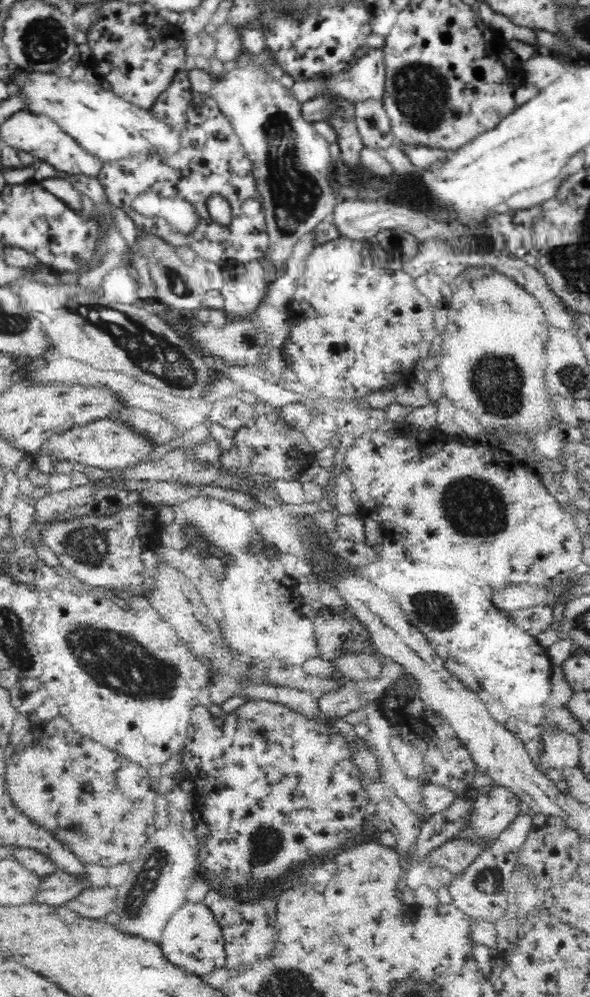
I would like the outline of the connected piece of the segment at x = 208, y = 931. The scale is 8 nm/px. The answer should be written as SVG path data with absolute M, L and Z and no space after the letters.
M186 902L163 925L163 952L165 957L186 972L204 980L217 981L225 974L228 958L227 940L220 920L204 902Z

